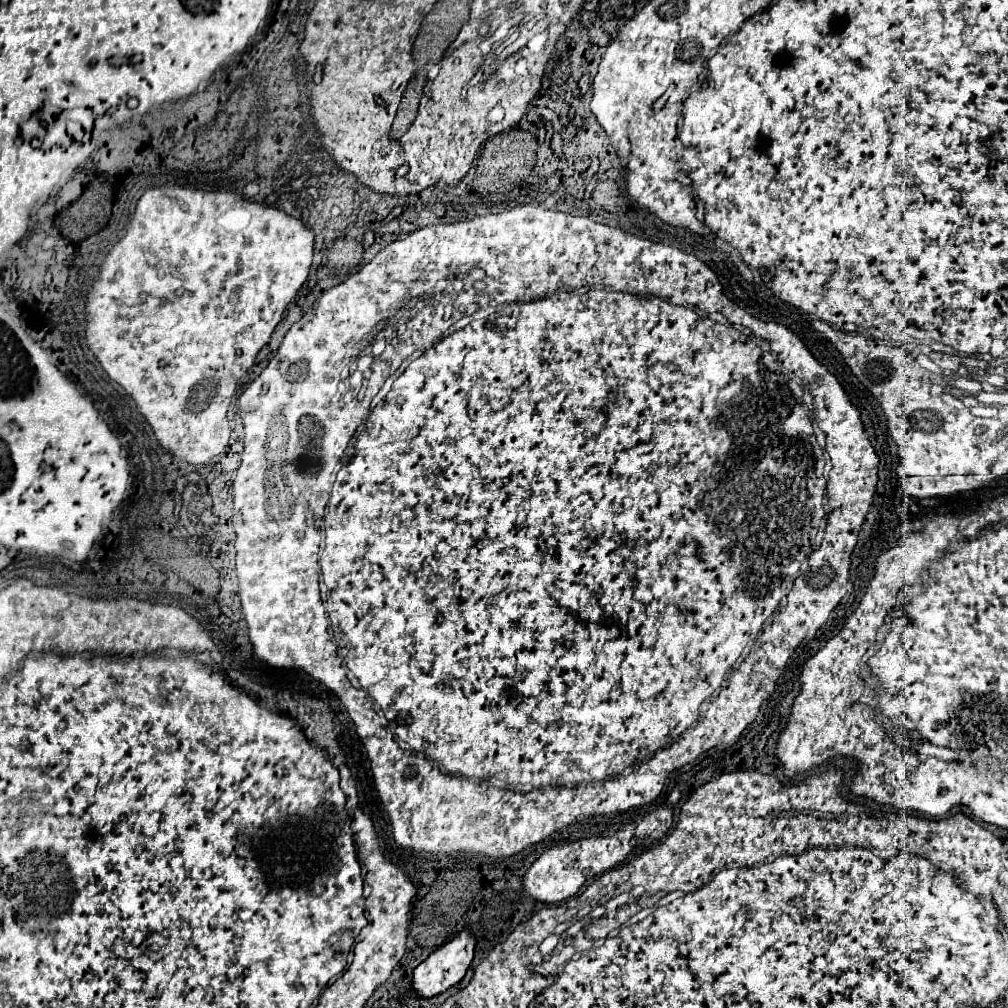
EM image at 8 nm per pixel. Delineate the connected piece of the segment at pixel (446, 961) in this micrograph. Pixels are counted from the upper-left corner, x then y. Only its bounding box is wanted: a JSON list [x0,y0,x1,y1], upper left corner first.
[412,931,476,999]

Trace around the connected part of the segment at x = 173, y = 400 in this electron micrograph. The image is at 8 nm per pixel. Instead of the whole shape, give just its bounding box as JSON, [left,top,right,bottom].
[86,187,314,465]

